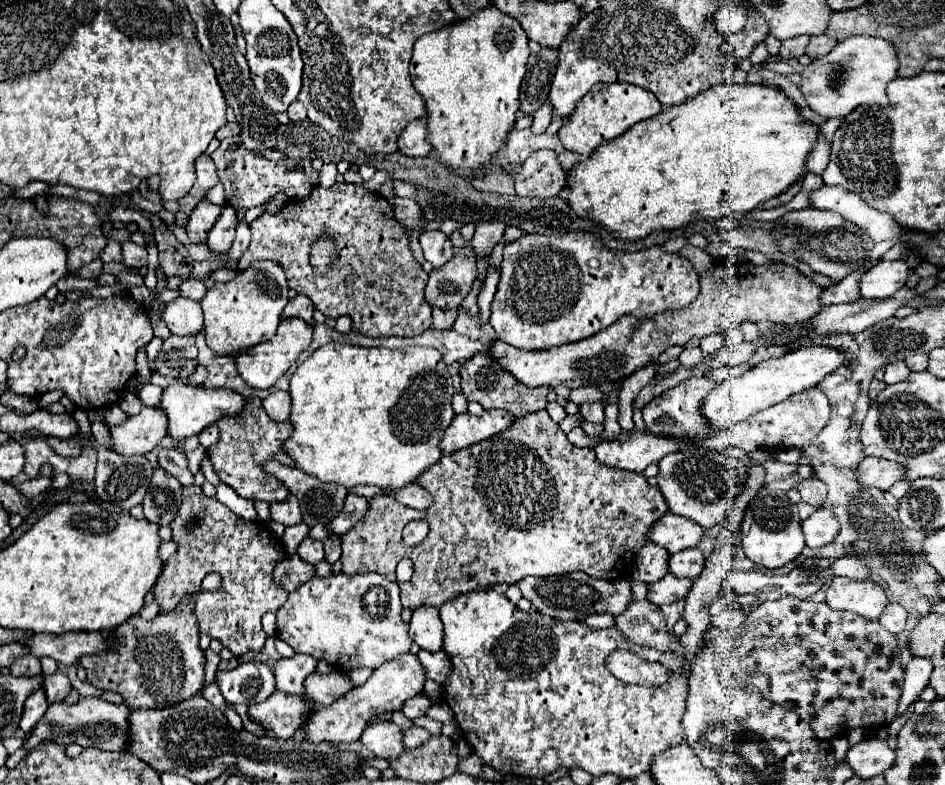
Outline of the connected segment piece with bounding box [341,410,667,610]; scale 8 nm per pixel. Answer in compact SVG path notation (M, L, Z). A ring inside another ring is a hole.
M539 410L539 412L527 414L523 418L517 418L517 420L513 420L513 424L507 430L503 430L503 432L499 432L499 434L483 440L483 442L477 442L477 444L473 444L465 450L443 454L437 464L429 466L425 472L421 472L421 476L417 476L415 484L419 484L421 488L425 488L433 496L433 504L427 510L413 510L409 506L399 504L391 494L381 492L381 494L375 494L373 498L369 498L369 506L367 506L367 512L365 512L363 520L359 520L347 534L341 536L341 542L343 542L343 554L341 554L343 574L353 576L353 574L363 574L363 572L377 572L377 574L385 576L387 580L397 582L397 578L395 578L397 562L401 558L409 558L413 562L413 570L415 570L413 578L409 582L397 582L397 586L401 590L401 604L403 604L403 608L411 608L411 610L415 610L419 606L439 608L441 604L445 604L453 596L459 596L459 594L465 594L465 592L487 590L487 588L493 588L497 584L509 584L511 586L511 584L517 584L525 576L555 576L555 574L567 574L567 572L573 572L573 570L583 570L591 578L621 580L621 578L631 574L633 556L645 544L645 532L649 530L649 524L653 524L653 520L659 520L667 512L667 506L665 506L665 500L663 500L661 492L657 488L651 488L643 474L629 472L629 470L619 470L619 468L607 468L605 464L599 464L595 452L591 448L573 446L567 440L565 432L559 428L559 424L553 422L545 410ZM411 520L425 520L429 524L427 538L417 546L407 546L403 542L403 534L401 534L405 524L409 524Z

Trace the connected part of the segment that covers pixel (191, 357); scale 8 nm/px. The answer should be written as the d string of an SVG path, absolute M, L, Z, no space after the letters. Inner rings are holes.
M171 336L165 340L157 360L155 370L161 376L187 380L197 366L195 336Z

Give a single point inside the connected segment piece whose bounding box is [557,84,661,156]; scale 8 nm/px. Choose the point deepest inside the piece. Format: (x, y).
(607, 110)

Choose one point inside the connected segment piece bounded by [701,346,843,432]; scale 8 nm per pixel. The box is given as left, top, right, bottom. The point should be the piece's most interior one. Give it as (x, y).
(734, 400)

